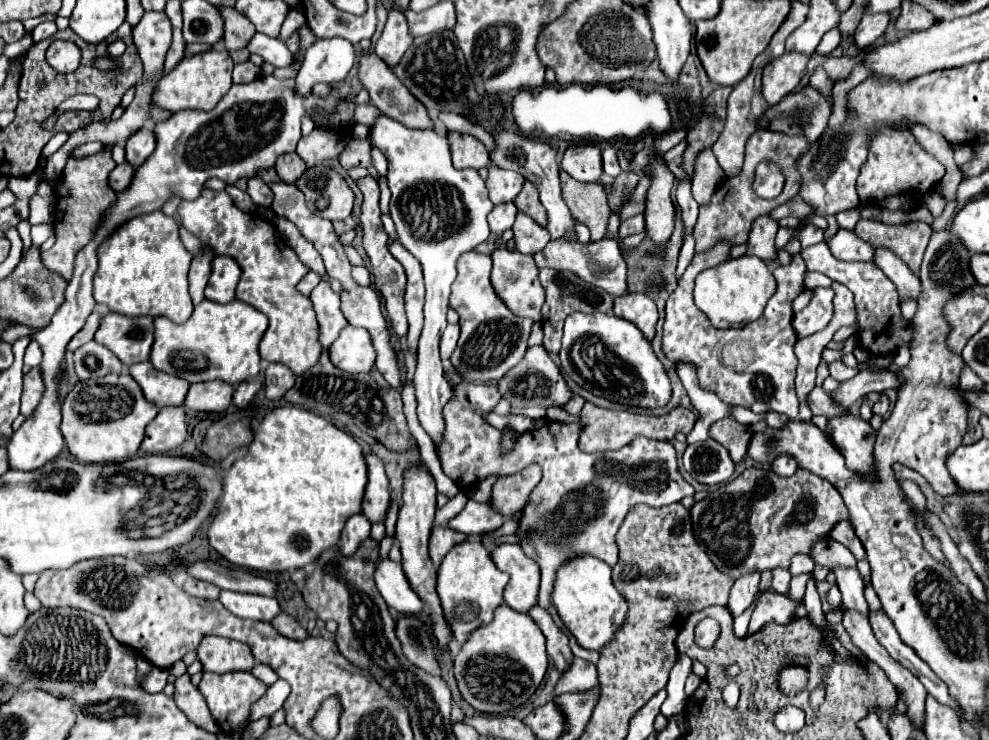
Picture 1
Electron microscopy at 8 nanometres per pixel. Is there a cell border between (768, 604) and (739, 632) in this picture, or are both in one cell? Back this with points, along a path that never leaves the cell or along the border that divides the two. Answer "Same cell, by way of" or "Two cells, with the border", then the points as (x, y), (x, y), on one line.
Two cells, with the border (747, 635), (747, 625), (749, 624), (752, 611)

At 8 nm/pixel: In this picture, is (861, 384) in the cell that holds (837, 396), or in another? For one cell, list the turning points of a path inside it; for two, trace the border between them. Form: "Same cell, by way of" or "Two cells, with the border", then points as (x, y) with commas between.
Same cell, by way of (850, 397)

